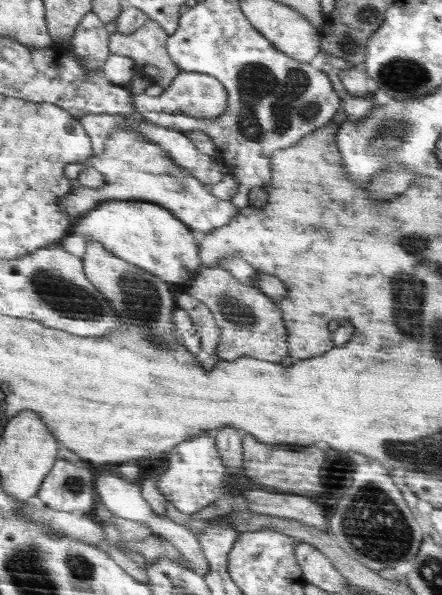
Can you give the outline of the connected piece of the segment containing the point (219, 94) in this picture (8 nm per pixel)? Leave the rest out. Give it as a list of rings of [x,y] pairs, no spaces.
[[[182,71],[172,84],[163,90],[163,94],[150,100],[146,95],[136,96],[136,112],[144,114],[146,112],[166,112],[182,113],[191,116],[196,120],[216,120],[220,114],[224,113],[227,104],[227,93],[224,86],[217,78],[194,71]]]

